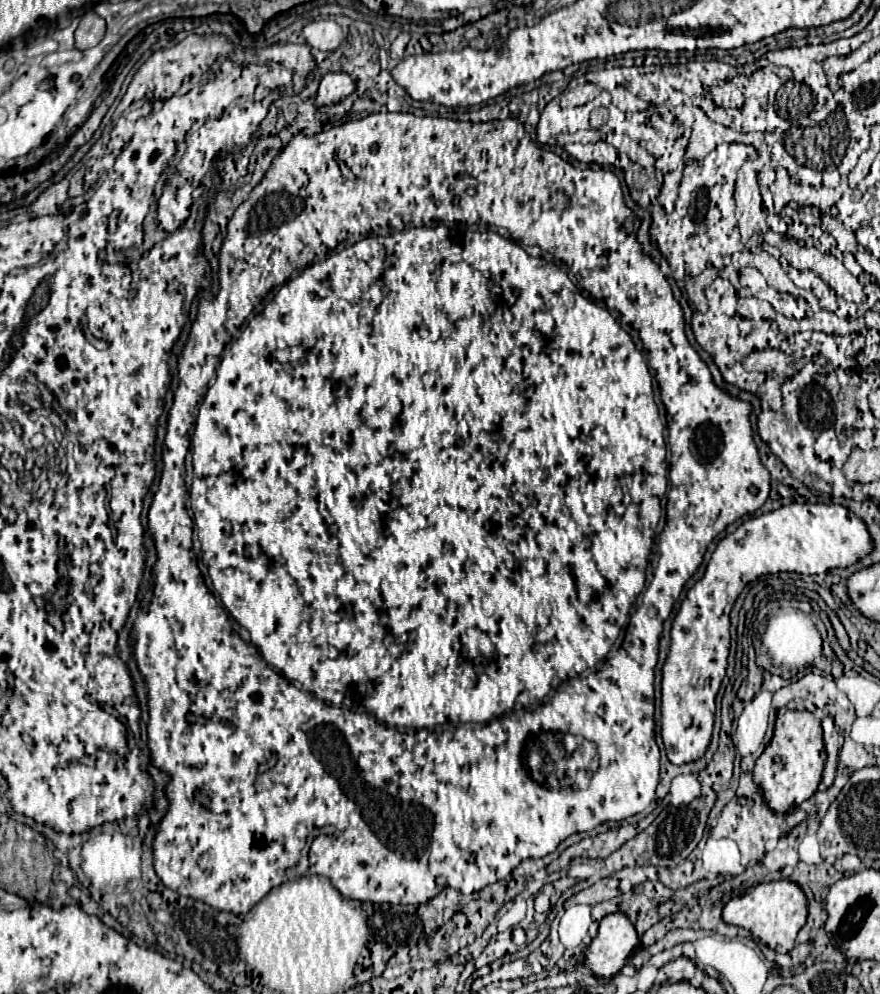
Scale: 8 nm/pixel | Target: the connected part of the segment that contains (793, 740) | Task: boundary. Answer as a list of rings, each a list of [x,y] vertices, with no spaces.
[[[779,710],[775,720],[775,732],[763,754],[757,758],[753,768],[753,780],[761,788],[767,804],[775,812],[791,812],[809,800],[819,782],[825,766],[823,752],[823,730],[821,722],[811,712]]]

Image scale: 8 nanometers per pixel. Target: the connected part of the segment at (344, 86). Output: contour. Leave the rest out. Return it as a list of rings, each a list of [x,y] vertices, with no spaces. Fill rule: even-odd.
[[[329,72],[323,76],[321,84],[319,84],[319,92],[317,92],[317,104],[325,106],[325,104],[335,104],[339,100],[343,100],[345,96],[349,96],[355,90],[353,80],[347,74],[341,72]]]

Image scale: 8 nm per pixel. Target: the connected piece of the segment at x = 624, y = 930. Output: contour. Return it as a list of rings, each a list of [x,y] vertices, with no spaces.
[[[623,912],[607,914],[599,922],[599,932],[587,948],[587,962],[595,976],[613,978],[639,948],[635,926]]]

